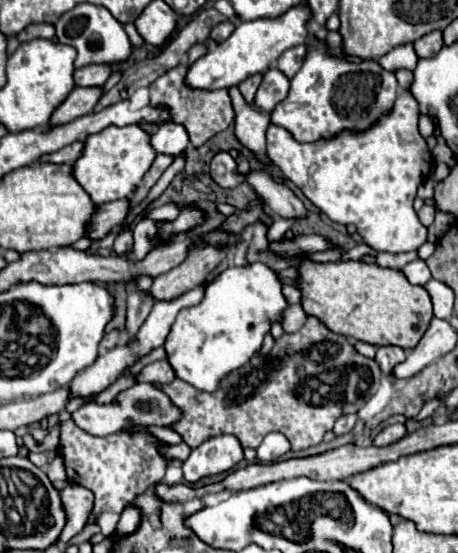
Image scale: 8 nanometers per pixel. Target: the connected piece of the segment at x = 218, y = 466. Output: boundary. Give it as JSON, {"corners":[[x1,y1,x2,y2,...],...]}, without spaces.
{"corners":[[218,435,190,451,188,459,182,461,182,473,186,483,194,485,204,477,230,471,242,459,244,455,238,439,234,435]]}

